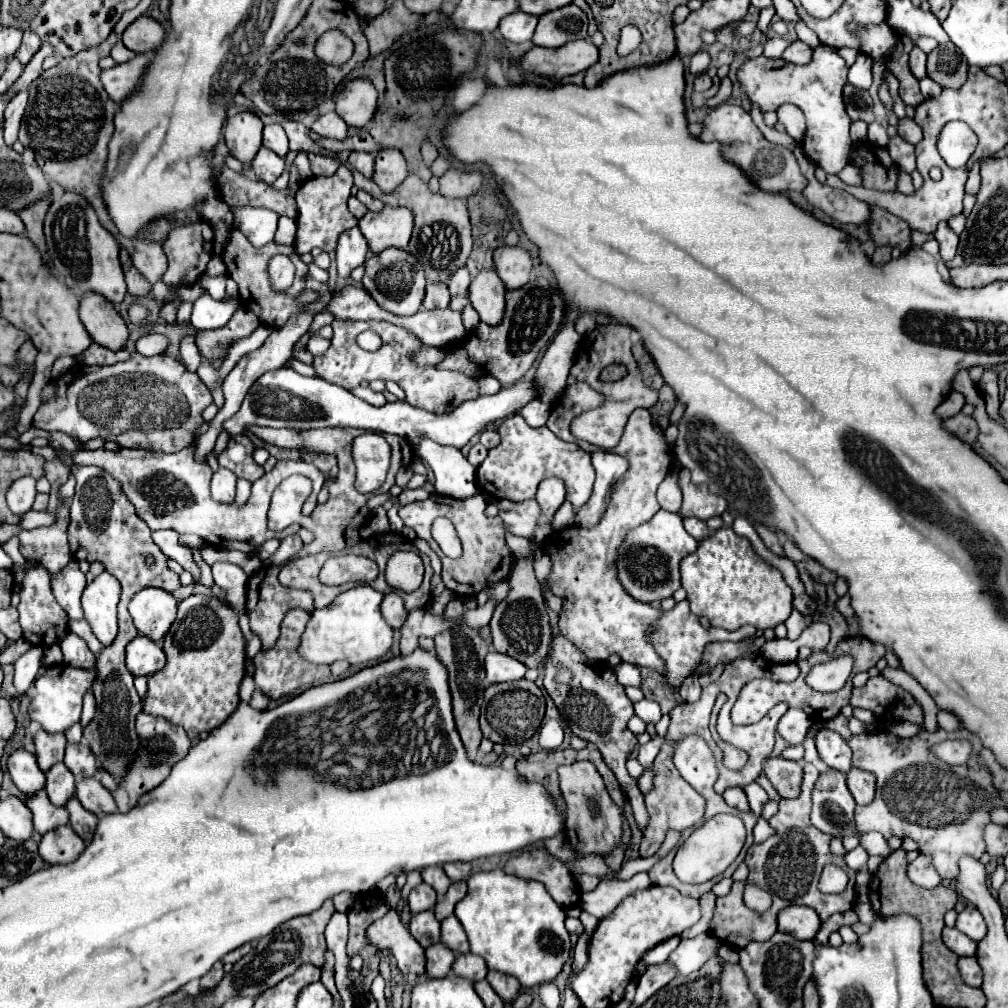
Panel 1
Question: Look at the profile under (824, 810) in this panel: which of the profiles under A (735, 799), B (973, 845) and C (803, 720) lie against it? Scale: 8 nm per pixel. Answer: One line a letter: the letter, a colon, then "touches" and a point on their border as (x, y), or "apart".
A: apart
B: touches (854, 821)
C: apart

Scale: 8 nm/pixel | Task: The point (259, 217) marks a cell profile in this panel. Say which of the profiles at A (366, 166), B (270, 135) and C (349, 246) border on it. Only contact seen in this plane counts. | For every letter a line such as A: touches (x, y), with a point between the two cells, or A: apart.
A: apart
B: apart
C: apart

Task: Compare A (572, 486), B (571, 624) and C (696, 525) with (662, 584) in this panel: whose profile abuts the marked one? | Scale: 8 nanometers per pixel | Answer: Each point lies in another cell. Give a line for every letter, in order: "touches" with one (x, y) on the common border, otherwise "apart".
A: apart
B: touches (616, 561)
C: touches (688, 533)

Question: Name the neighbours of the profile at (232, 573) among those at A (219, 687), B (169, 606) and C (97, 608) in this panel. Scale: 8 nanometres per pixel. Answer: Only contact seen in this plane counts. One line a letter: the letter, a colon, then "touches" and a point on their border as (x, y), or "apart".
A: touches (229, 606)
B: apart
C: apart

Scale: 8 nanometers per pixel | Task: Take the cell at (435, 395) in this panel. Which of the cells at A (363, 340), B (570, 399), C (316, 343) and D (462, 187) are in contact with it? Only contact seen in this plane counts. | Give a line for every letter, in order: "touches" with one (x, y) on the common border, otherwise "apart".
A: touches (366, 349)
B: apart
C: touches (326, 351)
D: apart

